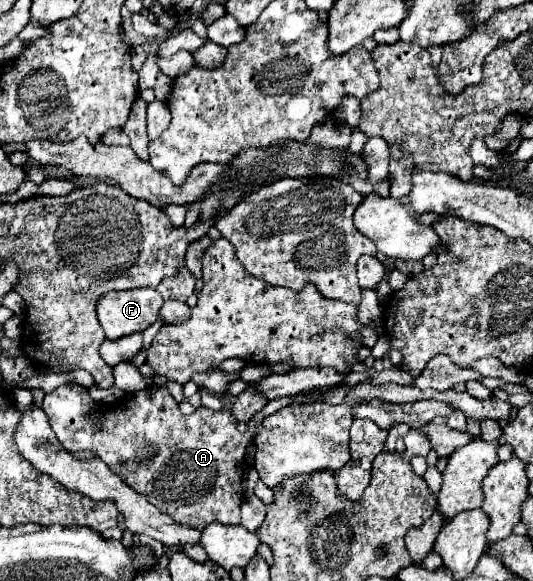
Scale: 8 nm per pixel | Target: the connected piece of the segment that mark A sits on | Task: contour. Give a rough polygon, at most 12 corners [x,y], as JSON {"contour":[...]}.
{"contour":[[78,384],[42,410],[68,452],[94,450],[178,524],[240,522],[232,412],[184,416],[164,386],[104,426]]}

